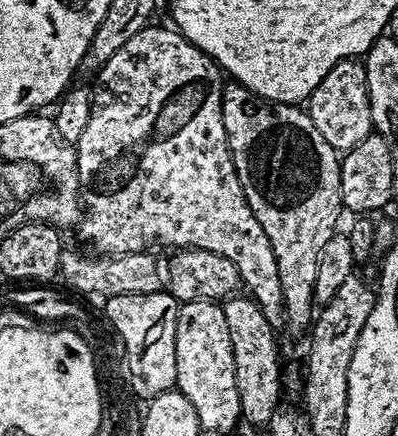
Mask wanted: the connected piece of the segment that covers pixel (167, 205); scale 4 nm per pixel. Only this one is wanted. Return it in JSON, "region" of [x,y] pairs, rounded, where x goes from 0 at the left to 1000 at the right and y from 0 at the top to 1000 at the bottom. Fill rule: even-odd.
{"region":[[[369,60],[349,69],[349,78],[319,87],[319,96],[309,96],[309,106],[299,106],[299,115],[289,115],[289,124],[279,124],[279,133],[269,133],[264,149],[241,167],[244,204],[236,200],[229,211],[229,266],[219,271],[219,289],[211,291],[209,307],[198,307],[188,333],[196,417],[201,438],[216,452],[224,447],[224,489],[216,484],[201,498],[188,530],[204,539],[216,571],[236,569],[224,573],[259,587],[317,587],[324,578],[362,578],[374,560],[427,560],[435,573],[495,571],[560,585],[598,615],[608,654],[621,665],[626,658],[623,677],[656,700],[671,739],[686,755],[704,755],[716,739],[716,704],[711,656],[701,656],[701,610],[691,610],[691,583],[681,573],[681,555],[671,555],[671,537],[661,537],[661,518],[651,518],[641,491],[631,491],[631,472],[621,472],[621,454],[611,445],[611,427],[601,427],[601,408],[590,399],[590,381],[575,351],[575,330],[565,321],[555,252],[560,167],[543,138],[530,135],[518,119],[500,117],[442,62],[384,62]]]}

